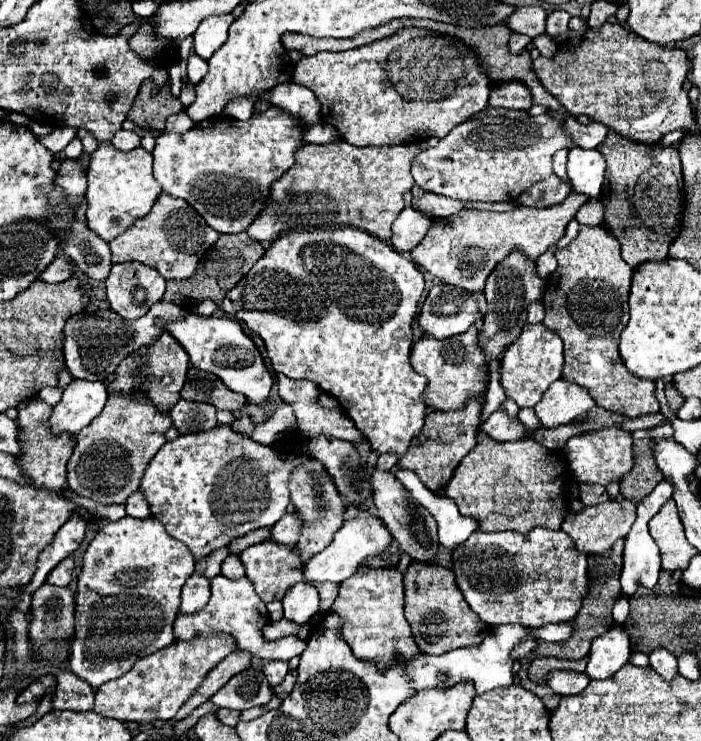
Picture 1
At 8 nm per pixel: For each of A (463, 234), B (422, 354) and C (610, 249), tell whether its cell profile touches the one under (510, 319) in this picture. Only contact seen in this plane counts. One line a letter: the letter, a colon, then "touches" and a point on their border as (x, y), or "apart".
A: touches (503, 258)
B: touches (481, 346)
C: touches (544, 289)

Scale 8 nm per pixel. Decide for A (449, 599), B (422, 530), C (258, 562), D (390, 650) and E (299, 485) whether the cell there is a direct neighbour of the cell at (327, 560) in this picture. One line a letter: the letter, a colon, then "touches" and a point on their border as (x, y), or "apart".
A: apart
B: touches (386, 526)
C: touches (302, 571)
D: touches (348, 577)
E: touches (324, 547)

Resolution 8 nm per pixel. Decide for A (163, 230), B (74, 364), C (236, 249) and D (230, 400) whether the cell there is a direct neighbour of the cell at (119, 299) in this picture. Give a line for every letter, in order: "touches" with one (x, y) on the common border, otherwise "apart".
A: touches (144, 263)
B: touches (136, 319)
C: touches (164, 290)
D: apart

